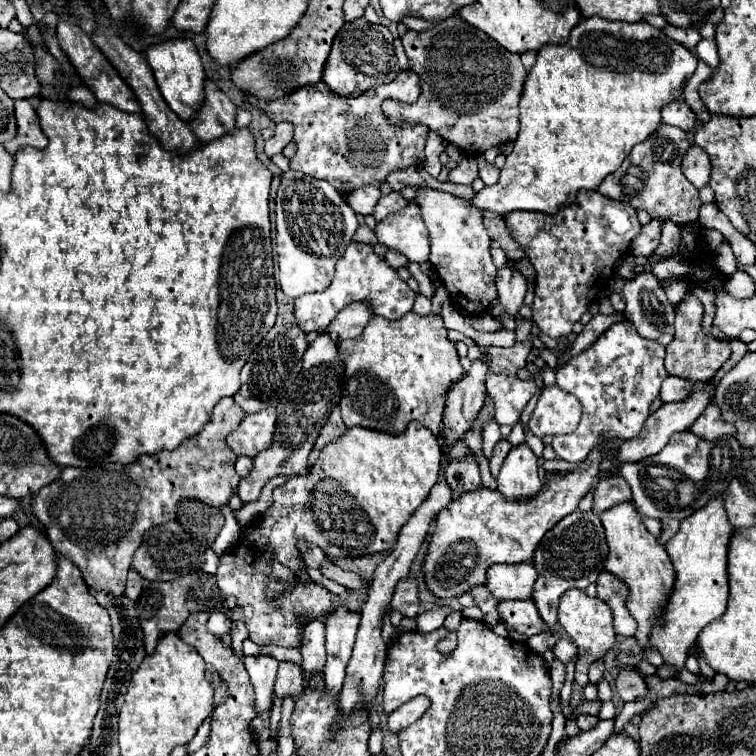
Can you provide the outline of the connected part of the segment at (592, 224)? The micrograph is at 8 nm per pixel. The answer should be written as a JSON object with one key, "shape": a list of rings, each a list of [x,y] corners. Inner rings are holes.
{"shape":[[[580,191],[576,201],[558,209],[556,215],[516,211],[504,217],[508,233],[524,249],[526,257],[536,271],[536,297],[534,297],[534,323],[552,339],[560,339],[572,333],[574,323],[588,311],[588,305],[594,303],[606,289],[608,279],[614,275],[616,261],[628,251],[630,241],[640,233],[640,223],[636,211],[624,201],[612,201],[610,197],[600,195],[598,191]]]}

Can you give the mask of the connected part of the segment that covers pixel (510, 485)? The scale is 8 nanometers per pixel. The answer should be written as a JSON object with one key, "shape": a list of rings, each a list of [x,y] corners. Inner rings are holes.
{"shape":[[[520,443],[510,449],[496,481],[498,491],[502,491],[506,499],[532,497],[536,489],[540,489],[538,457],[526,443]]]}

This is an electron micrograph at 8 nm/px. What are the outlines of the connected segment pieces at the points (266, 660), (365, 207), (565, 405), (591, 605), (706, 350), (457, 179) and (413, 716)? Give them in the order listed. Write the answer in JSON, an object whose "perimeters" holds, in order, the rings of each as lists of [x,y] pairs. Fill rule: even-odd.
{"perimeters":[[[[246,657],[244,659],[246,671],[252,679],[252,685],[256,689],[256,701],[254,711],[256,715],[266,715],[272,711],[272,699],[274,699],[274,679],[278,661],[272,657]]],[[[368,185],[368,187],[362,187],[362,189],[352,191],[352,193],[346,197],[346,201],[348,201],[348,205],[350,205],[356,213],[368,215],[368,213],[374,211],[374,205],[376,205],[376,201],[378,201],[380,197],[382,197],[380,189]]],[[[558,385],[544,387],[528,427],[536,437],[572,433],[580,421],[580,413],[580,403],[574,395],[562,391]]],[[[570,589],[560,599],[558,623],[564,627],[564,631],[570,635],[570,639],[578,647],[578,661],[576,661],[576,677],[574,679],[578,685],[584,687],[588,683],[590,663],[600,659],[614,645],[616,633],[614,633],[614,625],[612,625],[612,611],[608,609],[608,605],[604,605],[604,601],[598,601],[598,597],[588,597],[586,591]]],[[[688,295],[676,307],[676,335],[674,341],[666,347],[666,371],[668,375],[684,377],[688,381],[706,381],[716,375],[722,363],[730,357],[730,345],[716,337],[708,337],[702,331],[702,313],[704,307],[696,295]]],[[[466,157],[460,161],[460,165],[456,169],[450,169],[448,181],[452,183],[462,183],[462,185],[472,185],[472,181],[478,177],[478,165],[476,159]]],[[[424,695],[414,697],[412,701],[408,701],[406,705],[398,707],[396,711],[392,711],[392,713],[388,715],[388,729],[398,735],[400,729],[406,729],[406,727],[412,725],[414,721],[418,721],[428,707],[430,707],[428,697],[424,697]]]]}

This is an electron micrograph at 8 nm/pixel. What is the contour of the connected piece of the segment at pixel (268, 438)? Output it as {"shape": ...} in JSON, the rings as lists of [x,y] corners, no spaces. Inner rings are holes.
{"shape":[[[268,407],[260,413],[246,413],[236,431],[226,437],[230,449],[236,455],[250,455],[256,457],[260,451],[268,449],[274,435],[276,423],[276,409]]]}

